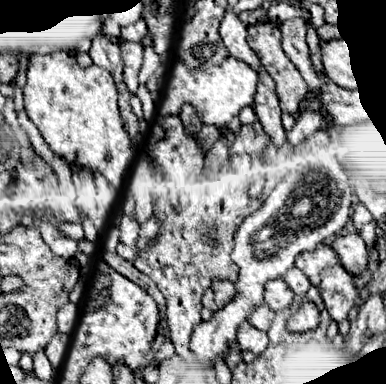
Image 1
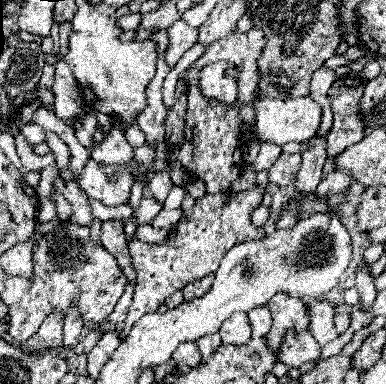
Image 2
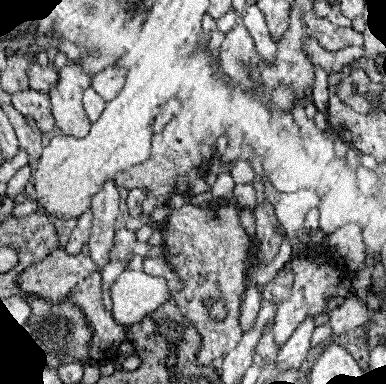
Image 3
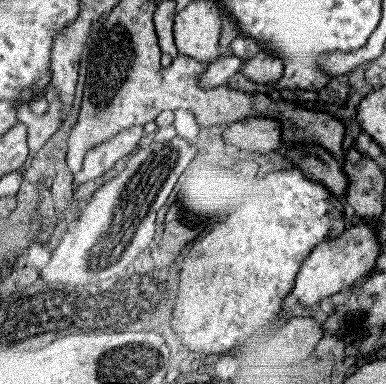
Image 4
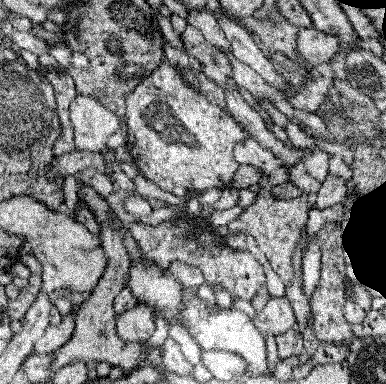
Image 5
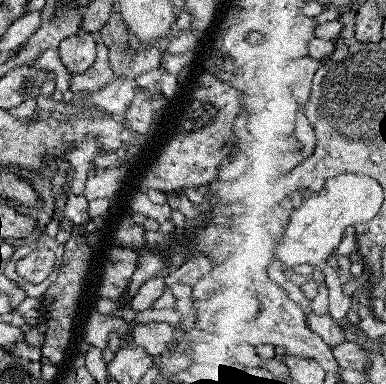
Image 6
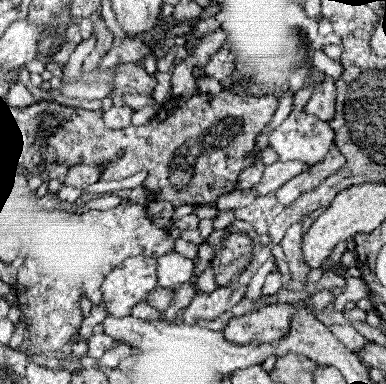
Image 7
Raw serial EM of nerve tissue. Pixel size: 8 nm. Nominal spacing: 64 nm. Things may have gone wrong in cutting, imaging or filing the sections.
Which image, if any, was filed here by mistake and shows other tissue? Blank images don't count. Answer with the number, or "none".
4

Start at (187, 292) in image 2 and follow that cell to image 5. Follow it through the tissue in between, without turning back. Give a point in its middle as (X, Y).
(190, 277)

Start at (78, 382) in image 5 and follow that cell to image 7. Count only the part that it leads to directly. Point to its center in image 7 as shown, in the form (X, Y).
(327, 381)

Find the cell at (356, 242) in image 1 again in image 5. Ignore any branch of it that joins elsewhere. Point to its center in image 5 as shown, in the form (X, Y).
(53, 336)

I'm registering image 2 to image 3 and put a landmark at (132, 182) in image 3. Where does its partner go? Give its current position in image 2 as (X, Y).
(254, 229)

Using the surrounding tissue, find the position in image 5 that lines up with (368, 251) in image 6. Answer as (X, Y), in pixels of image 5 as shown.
(9, 265)

